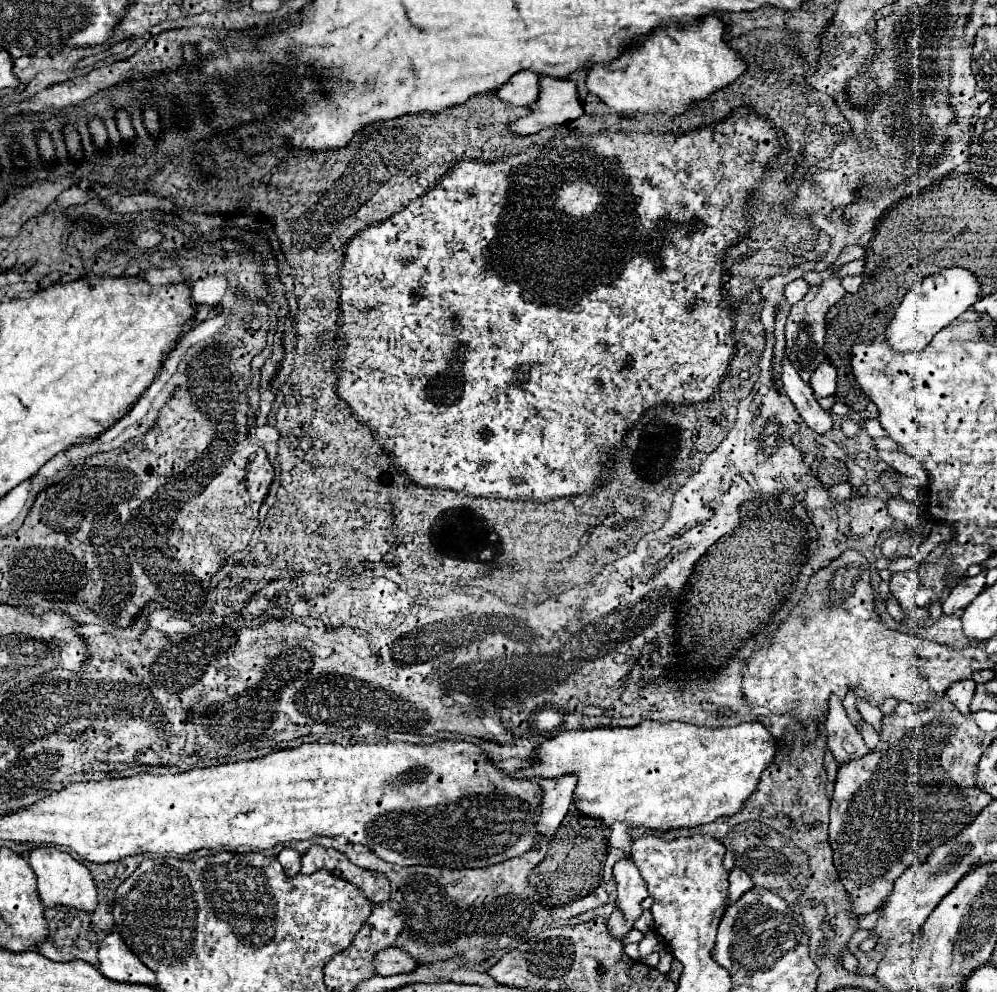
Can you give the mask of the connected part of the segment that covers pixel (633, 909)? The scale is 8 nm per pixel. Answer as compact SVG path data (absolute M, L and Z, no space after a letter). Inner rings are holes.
M625 856L615 864L613 876L617 880L617 912L609 916L607 924L611 936L621 940L633 928L633 922L641 916L641 902L649 894L647 882L641 878L631 856Z

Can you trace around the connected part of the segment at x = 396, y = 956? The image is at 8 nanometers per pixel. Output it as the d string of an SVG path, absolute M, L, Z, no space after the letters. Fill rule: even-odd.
M387 948L385 952L377 954L377 974L381 974L381 976L411 972L417 966L419 966L419 962L401 948Z

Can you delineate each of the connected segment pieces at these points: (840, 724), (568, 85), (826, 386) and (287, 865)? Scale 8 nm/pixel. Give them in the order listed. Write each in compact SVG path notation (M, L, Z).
M837 696L829 698L825 732L827 732L827 746L839 764L865 756L869 752L869 748L863 742L863 736L851 724L847 710L843 708L843 700L837 700Z
M543 76L539 82L539 98L531 112L509 124L513 136L529 136L555 124L577 120L583 106L577 98L577 88L571 80L557 80Z
M823 362L817 366L817 370L811 374L811 388L815 398L825 398L825 396L833 396L835 394L835 382L837 382L837 372L831 364Z
M283 848L281 854L277 856L277 860L281 862L281 866L285 868L287 876L295 876L299 872L299 860L301 860L301 854L293 848Z

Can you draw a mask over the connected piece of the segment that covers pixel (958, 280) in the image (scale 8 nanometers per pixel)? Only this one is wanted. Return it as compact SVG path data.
M943 268L937 274L927 276L921 284L915 284L903 298L901 306L897 308L885 338L893 348L905 350L921 350L925 348L933 336L957 320L967 308L971 308L981 298L981 282L979 278L965 268Z

